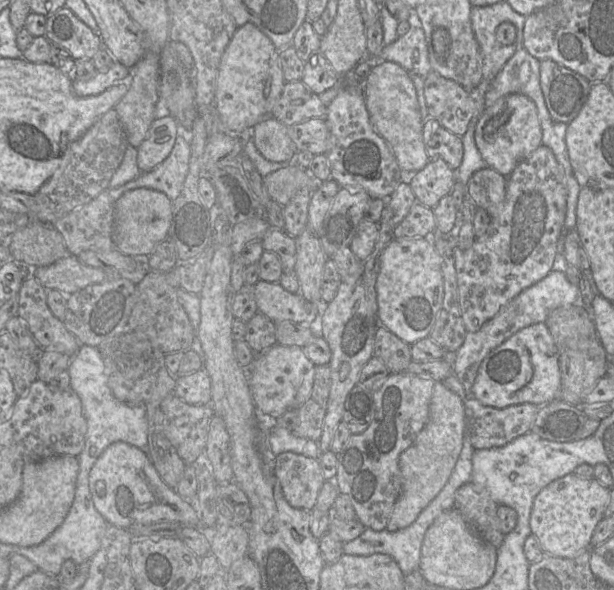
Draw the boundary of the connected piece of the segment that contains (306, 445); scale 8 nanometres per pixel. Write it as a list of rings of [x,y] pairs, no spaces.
[[[273,422],[269,432],[269,443],[275,456],[283,452],[294,452],[319,459],[322,453],[318,441],[297,437],[292,431],[273,425]]]

